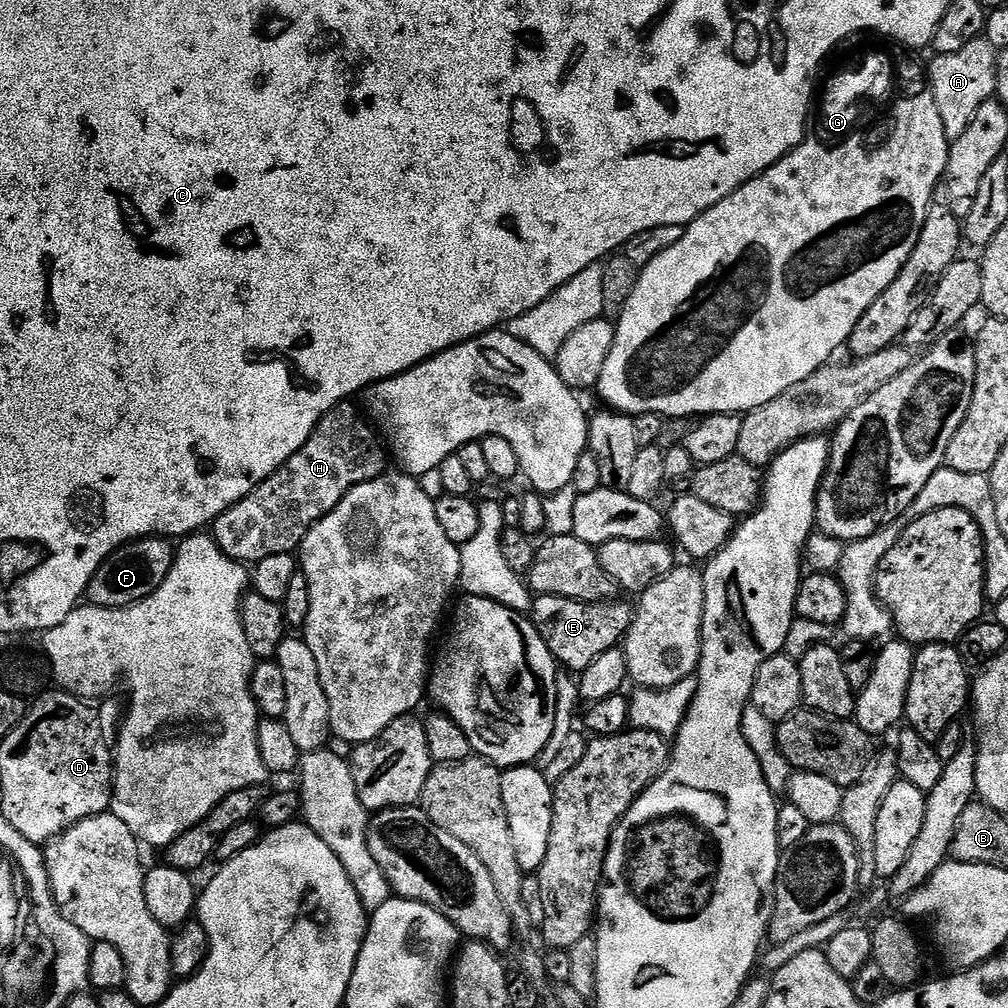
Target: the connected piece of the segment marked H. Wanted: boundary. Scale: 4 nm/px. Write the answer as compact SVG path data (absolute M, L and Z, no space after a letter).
M345 402L327 412L312 431L312 437L270 479L211 525L212 539L231 560L255 566L262 558L270 558L270 554L286 554L299 549L308 531L333 512L350 490L389 471L390 456L377 429L362 412L360 417L354 405Z

